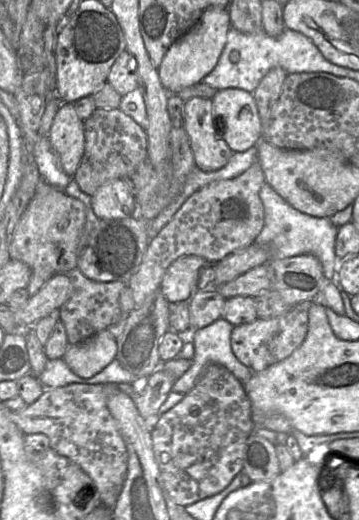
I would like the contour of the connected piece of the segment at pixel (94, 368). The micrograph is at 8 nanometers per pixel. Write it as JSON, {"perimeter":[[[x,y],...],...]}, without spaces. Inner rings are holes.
{"perimeter":[[[106,329],[81,343],[69,345],[62,359],[77,376],[90,378],[115,360],[116,353],[116,338]]]}

